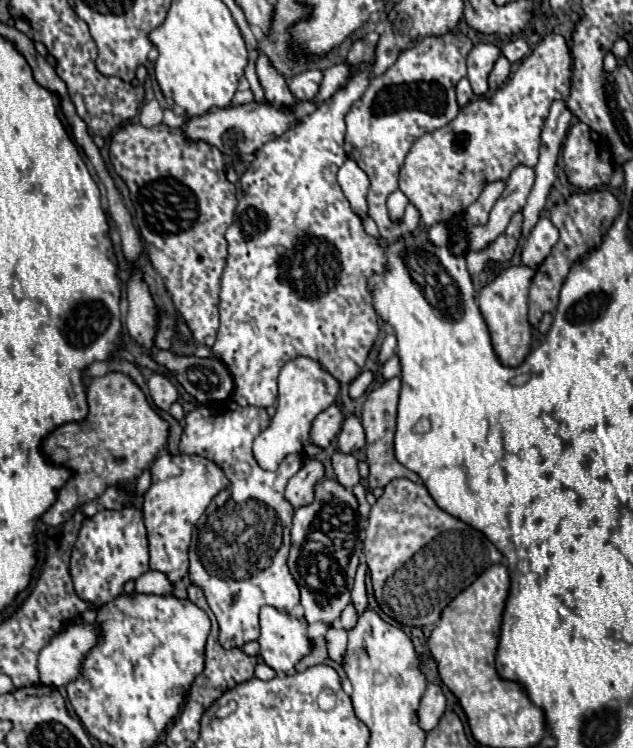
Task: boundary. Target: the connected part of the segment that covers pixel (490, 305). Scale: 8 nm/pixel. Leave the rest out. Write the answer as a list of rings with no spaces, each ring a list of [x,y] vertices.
[[[524,264],[510,266],[502,274],[498,274],[490,284],[486,284],[478,296],[478,308],[488,324],[494,352],[496,352],[498,360],[510,368],[518,368],[522,364],[522,360],[530,352],[530,344],[532,344],[532,332],[530,332],[528,316],[526,316],[528,288],[530,288],[532,276],[534,276],[534,270]]]

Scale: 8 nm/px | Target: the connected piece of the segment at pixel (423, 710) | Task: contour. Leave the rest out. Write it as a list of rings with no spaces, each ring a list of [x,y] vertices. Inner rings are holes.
[[[428,684],[426,692],[422,696],[422,702],[420,702],[420,710],[418,710],[422,730],[428,732],[428,730],[436,728],[438,720],[444,714],[444,708],[446,708],[446,696],[444,696],[442,688],[436,684]]]

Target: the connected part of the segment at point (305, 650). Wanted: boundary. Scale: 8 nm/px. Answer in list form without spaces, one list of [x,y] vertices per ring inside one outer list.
[[[272,606],[260,610],[260,656],[276,672],[290,672],[298,660],[310,654],[306,622]]]

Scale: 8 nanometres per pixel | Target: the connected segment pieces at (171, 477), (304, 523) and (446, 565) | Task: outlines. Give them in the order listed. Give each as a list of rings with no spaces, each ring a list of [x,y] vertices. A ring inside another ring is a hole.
[[[160,456],[152,466],[152,486],[144,494],[142,514],[150,546],[150,570],[164,572],[172,584],[188,574],[188,546],[194,524],[204,514],[212,498],[228,486],[224,472],[202,456]]]
[[[320,480],[312,504],[298,508],[292,520],[292,546],[288,568],[300,586],[306,622],[332,624],[350,602],[354,574],[360,562],[362,540],[358,528],[358,500],[340,482]]]
[[[408,478],[392,480],[384,488],[384,494],[372,506],[364,532],[364,556],[376,600],[384,614],[406,626],[436,624],[442,610],[464,588],[468,588],[486,568],[502,560],[500,550],[486,540],[482,532],[440,510],[426,486]],[[418,552],[424,552],[424,572],[414,572],[418,570]]]

